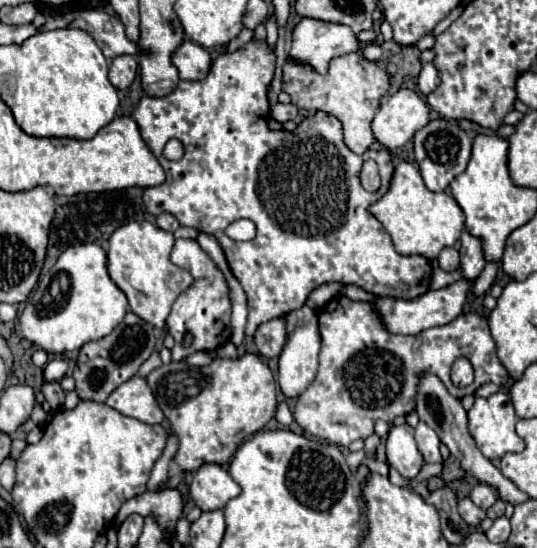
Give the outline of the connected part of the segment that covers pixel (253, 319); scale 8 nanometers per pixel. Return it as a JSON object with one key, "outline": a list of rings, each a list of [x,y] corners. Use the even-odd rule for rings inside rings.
{"outline":[[[250,39],[244,47],[232,53],[222,53],[212,63],[206,79],[180,81],[166,97],[140,99],[132,117],[142,139],[166,173],[164,183],[144,189],[142,201],[146,211],[154,217],[168,211],[182,227],[194,227],[200,233],[212,235],[220,243],[234,277],[248,295],[246,335],[254,335],[258,325],[302,307],[310,291],[322,283],[340,281],[344,285],[358,285],[378,297],[414,299],[426,293],[432,277],[430,261],[422,255],[406,257],[396,253],[388,231],[384,231],[382,223],[368,211],[368,207],[382,199],[390,189],[394,173],[390,153],[378,149],[370,155],[380,167],[382,187],[376,193],[368,193],[360,183],[360,169],[368,157],[356,155],[344,145],[342,123],[334,115],[316,111],[292,133],[272,131],[268,127],[266,93],[274,77],[274,63],[276,53],[270,49],[266,39]],[[168,139],[182,141],[184,157],[180,161],[168,161],[162,155],[162,147]],[[238,219],[254,221],[256,237],[252,241],[234,241],[224,233],[224,229]]]}

